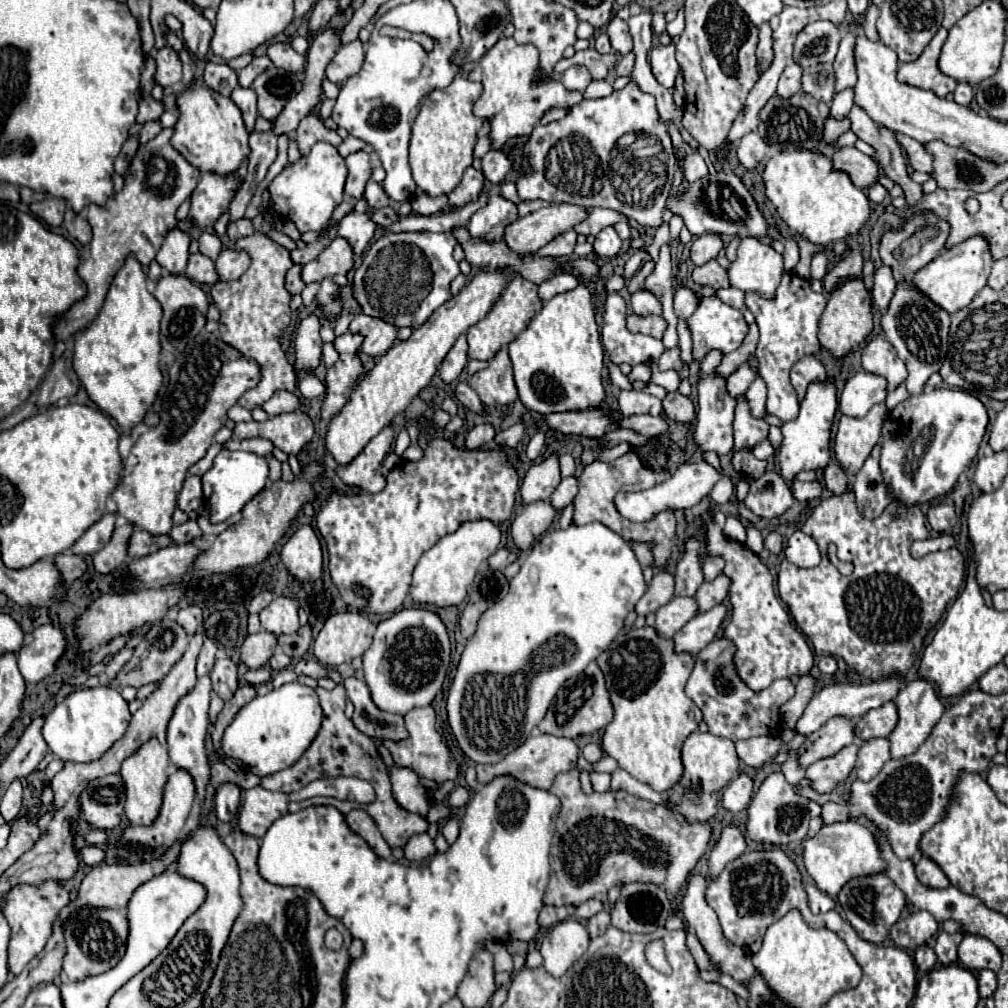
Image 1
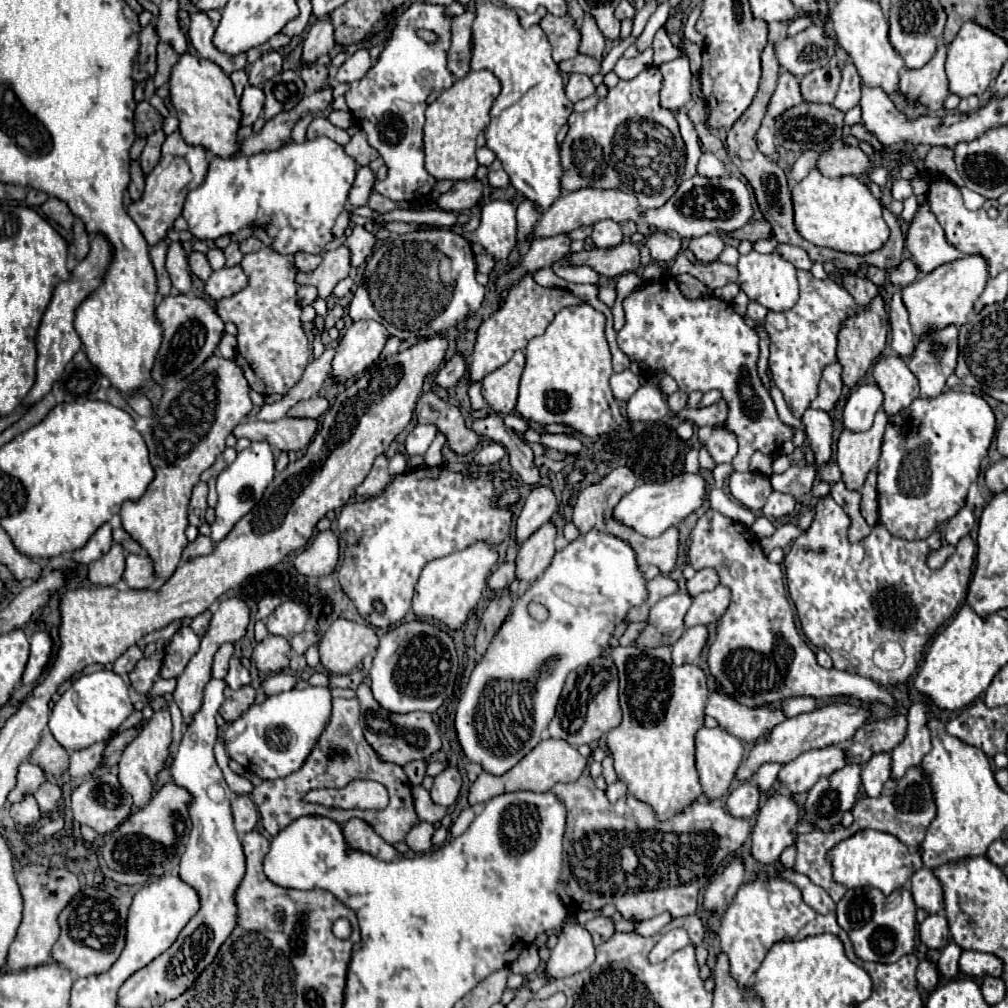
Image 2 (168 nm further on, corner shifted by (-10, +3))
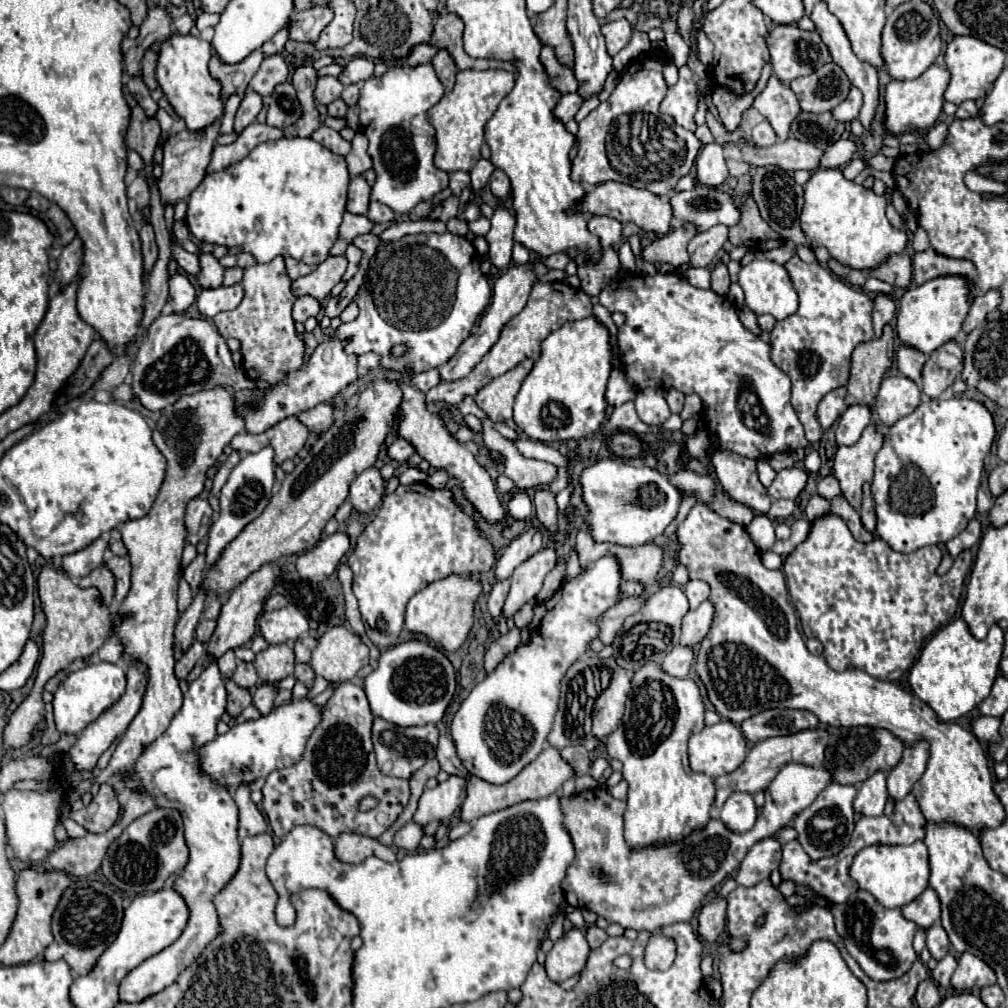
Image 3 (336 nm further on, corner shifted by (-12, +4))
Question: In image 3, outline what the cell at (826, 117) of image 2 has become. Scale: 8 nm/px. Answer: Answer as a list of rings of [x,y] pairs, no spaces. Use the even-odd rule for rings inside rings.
[[[801,112],[791,124],[791,136],[809,144],[819,144],[819,148],[829,148],[835,144],[845,130],[845,124],[835,120],[831,112],[813,114]]]

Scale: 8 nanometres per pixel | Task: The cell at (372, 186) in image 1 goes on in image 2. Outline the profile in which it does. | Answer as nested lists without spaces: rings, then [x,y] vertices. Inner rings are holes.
[[[373,191],[371,193],[371,197],[369,197],[369,203],[367,203],[373,211],[377,211],[377,213],[387,213],[387,211],[393,211],[395,209],[395,203],[391,201],[391,199],[387,199],[387,197],[383,197],[383,195],[379,195],[377,191]]]

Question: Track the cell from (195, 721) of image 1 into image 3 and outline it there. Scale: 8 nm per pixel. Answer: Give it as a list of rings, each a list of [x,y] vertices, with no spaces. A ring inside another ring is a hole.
[[[211,662],[203,670],[203,674],[189,684],[189,690],[183,698],[183,706],[171,720],[167,732],[145,748],[145,752],[137,760],[135,774],[131,776],[131,780],[123,782],[121,778],[115,778],[115,790],[123,786],[143,788],[145,792],[151,792],[151,796],[155,796],[157,806],[181,810],[185,822],[185,840],[189,846],[189,864],[183,868],[173,888],[185,898],[191,912],[187,928],[171,946],[147,958],[143,964],[139,964],[123,978],[119,988],[121,1002],[141,1002],[147,996],[153,996],[171,986],[177,980],[177,976],[187,966],[191,966],[203,954],[207,944],[215,940],[221,932],[219,914],[215,910],[213,900],[239,870],[241,844],[237,838],[237,804],[225,786],[217,784],[215,780],[211,780],[207,772],[201,770],[199,750],[205,744],[213,742],[213,738],[217,736],[215,726],[225,712],[225,704],[227,690],[217,664]]]

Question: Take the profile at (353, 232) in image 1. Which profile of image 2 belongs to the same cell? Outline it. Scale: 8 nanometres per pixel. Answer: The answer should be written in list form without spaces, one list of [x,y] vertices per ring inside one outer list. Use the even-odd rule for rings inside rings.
[[[357,225],[353,229],[353,233],[347,237],[347,247],[351,251],[351,269],[355,271],[373,251],[375,245],[375,235],[369,233],[367,229],[363,229],[361,225]]]

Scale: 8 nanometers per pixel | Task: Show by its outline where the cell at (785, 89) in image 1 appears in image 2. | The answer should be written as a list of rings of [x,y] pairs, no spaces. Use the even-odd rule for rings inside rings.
[[[781,71],[777,87],[775,87],[773,97],[769,101],[767,115],[771,119],[777,119],[777,117],[781,117],[781,113],[785,113],[785,109],[791,109],[793,105],[799,105],[801,101],[803,101],[803,97],[799,93],[799,79],[793,77],[787,71]]]

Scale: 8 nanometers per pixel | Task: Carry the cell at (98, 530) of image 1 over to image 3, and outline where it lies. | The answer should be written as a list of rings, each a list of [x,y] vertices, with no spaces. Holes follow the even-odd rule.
[[[97,538],[87,548],[73,552],[69,556],[63,556],[63,570],[67,572],[67,576],[73,576],[73,578],[87,576],[91,570],[103,564],[103,552],[107,550],[107,546],[109,542],[105,538]]]

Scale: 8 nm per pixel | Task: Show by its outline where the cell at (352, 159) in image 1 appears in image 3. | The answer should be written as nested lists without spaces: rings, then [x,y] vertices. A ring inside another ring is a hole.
[[[355,176],[349,184],[347,210],[353,214],[367,214],[369,194],[371,194],[371,186],[367,184],[367,180],[363,176]]]

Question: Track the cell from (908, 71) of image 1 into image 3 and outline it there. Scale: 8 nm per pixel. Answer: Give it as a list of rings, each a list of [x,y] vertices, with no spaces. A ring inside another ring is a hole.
[[[931,64],[919,78],[913,80],[891,80],[887,84],[885,90],[885,104],[887,104],[887,130],[891,130],[893,134],[903,134],[903,132],[911,132],[913,130],[927,130],[935,124],[935,120],[941,114],[943,108],[943,94],[949,86],[951,74],[945,66],[939,64]]]

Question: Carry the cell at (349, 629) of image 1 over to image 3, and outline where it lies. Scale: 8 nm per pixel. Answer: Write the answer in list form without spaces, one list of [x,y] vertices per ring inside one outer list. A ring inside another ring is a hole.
[[[339,624],[319,638],[309,664],[329,682],[347,682],[369,664],[369,648],[359,634]]]

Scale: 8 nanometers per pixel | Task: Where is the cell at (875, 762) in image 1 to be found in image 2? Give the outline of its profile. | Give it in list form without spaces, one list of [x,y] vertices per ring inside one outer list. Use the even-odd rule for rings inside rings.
[[[889,753],[873,755],[861,773],[863,791],[869,797],[879,797],[885,781],[889,781],[889,775],[891,775],[891,755]]]

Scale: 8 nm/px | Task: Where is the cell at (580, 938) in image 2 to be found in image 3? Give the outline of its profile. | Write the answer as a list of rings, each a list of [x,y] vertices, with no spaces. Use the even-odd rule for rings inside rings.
[[[571,928],[565,932],[553,948],[547,952],[547,974],[553,982],[563,982],[575,974],[579,974],[589,958],[589,942],[585,938],[585,932],[579,928]]]

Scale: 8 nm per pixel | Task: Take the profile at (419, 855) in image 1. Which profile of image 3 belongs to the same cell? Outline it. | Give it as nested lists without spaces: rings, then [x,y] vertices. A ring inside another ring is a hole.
[[[409,822],[395,834],[395,846],[405,850],[417,850],[421,838],[423,838],[423,826],[417,822]]]

